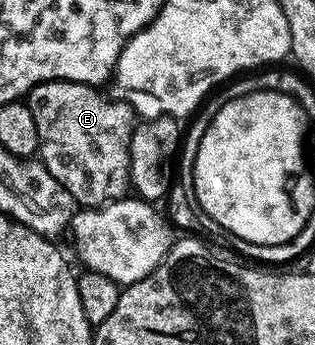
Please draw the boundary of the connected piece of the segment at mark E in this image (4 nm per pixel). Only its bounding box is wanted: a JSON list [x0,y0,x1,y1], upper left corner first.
[27,81,135,207]

